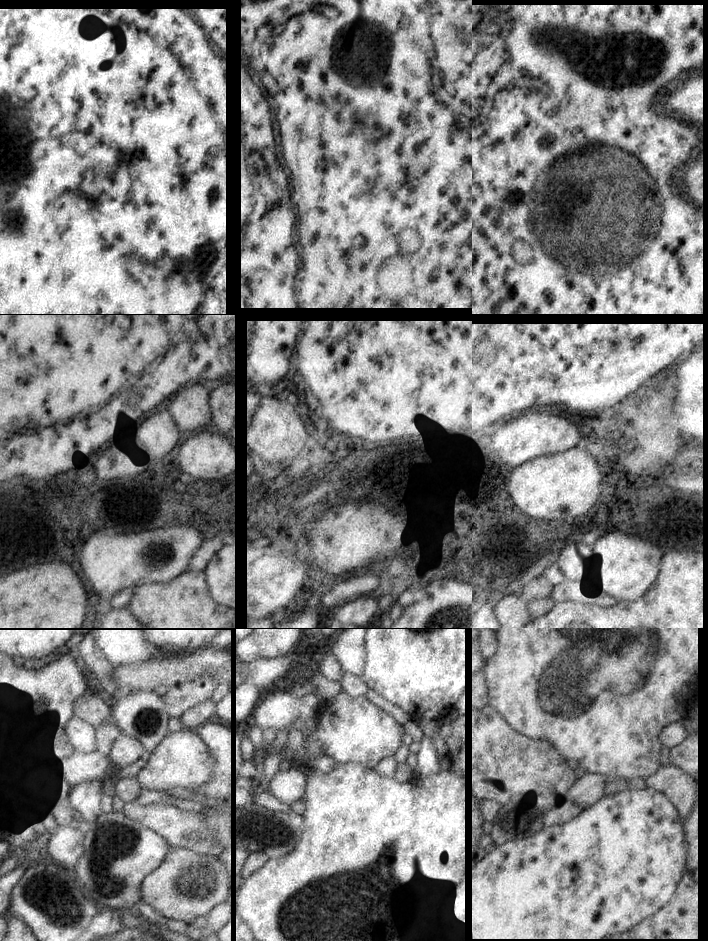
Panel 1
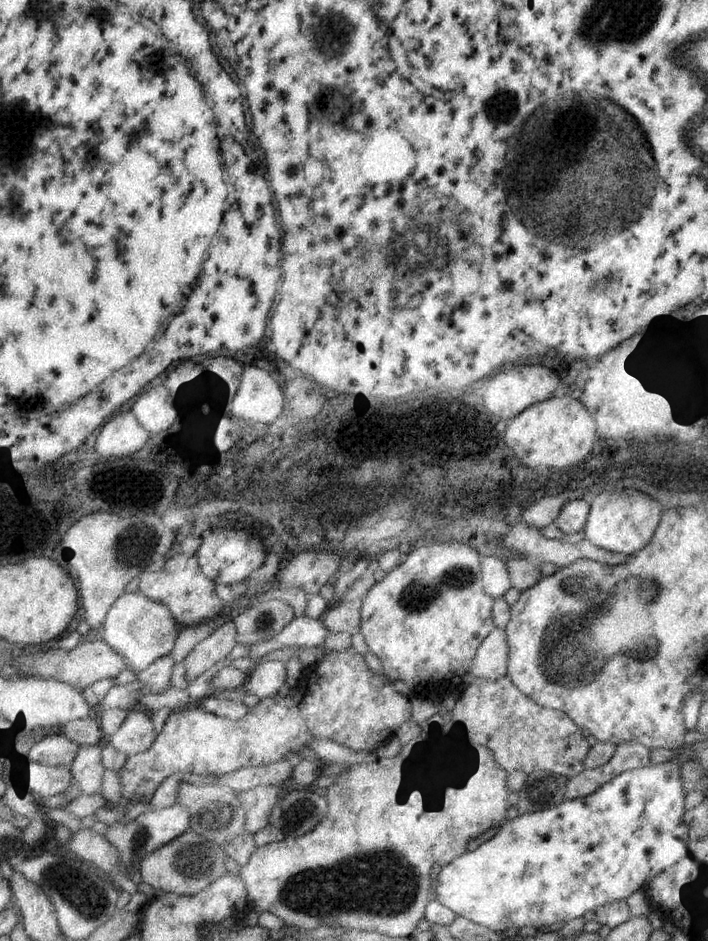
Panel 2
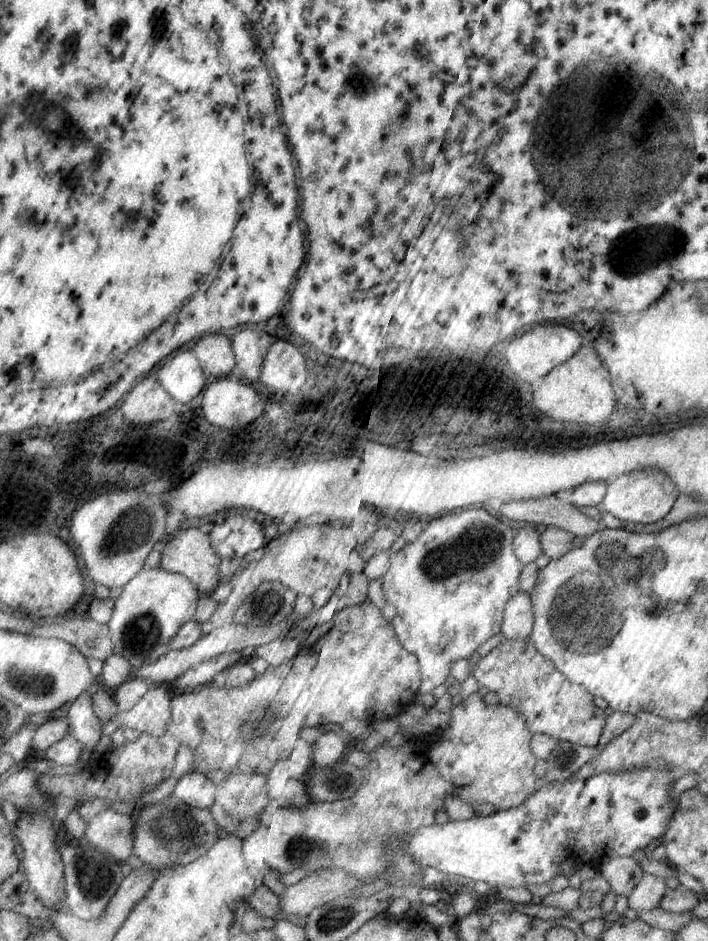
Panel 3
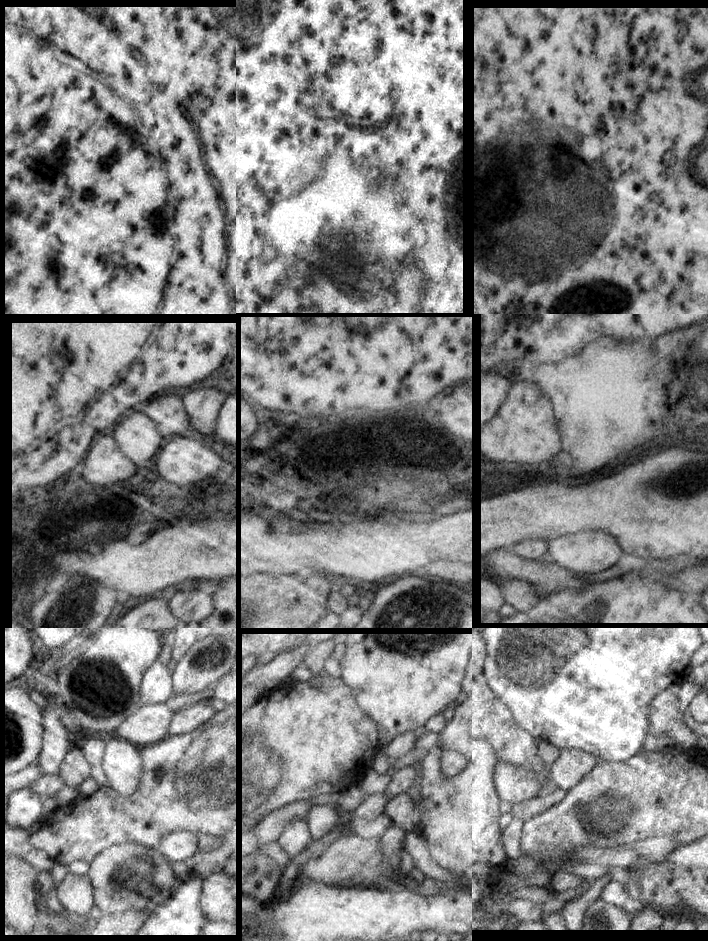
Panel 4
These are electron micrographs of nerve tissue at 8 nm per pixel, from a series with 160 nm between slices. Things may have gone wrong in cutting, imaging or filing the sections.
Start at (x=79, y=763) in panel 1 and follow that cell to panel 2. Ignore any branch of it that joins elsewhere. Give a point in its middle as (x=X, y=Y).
(x=55, y=749)

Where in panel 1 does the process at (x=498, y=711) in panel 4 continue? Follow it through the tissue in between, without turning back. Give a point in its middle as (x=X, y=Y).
(x=498, y=765)

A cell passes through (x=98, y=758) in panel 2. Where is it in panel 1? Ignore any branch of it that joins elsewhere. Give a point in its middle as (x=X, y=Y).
(x=86, y=797)

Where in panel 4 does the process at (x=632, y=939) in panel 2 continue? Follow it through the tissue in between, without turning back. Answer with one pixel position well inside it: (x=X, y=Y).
(x=604, y=923)

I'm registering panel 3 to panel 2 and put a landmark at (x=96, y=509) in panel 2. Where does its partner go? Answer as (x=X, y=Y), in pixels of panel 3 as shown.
(x=113, y=483)

